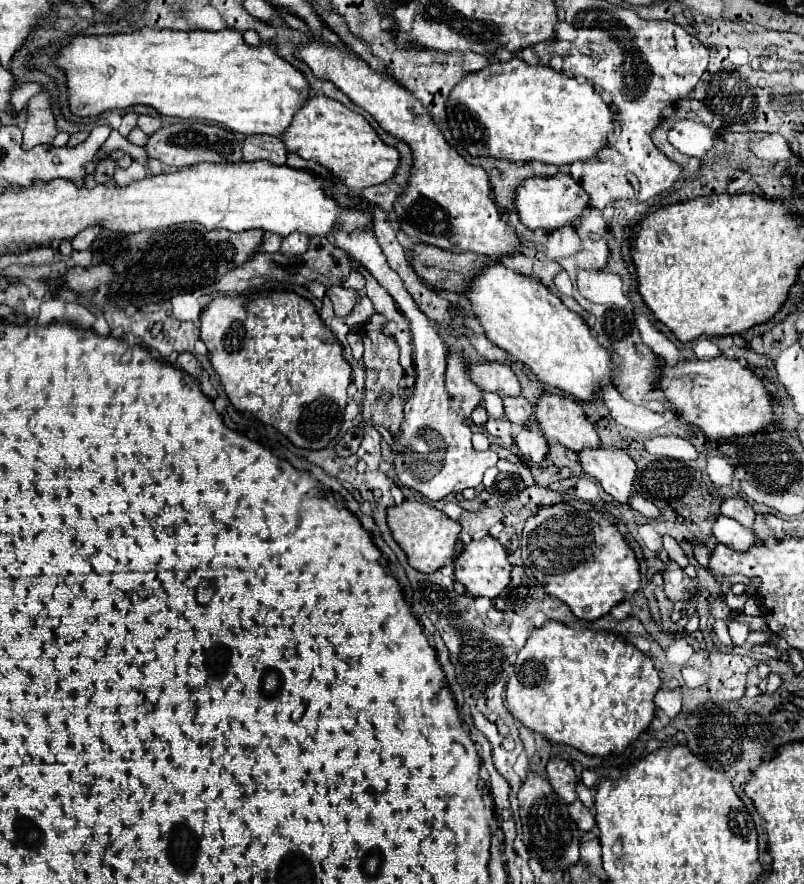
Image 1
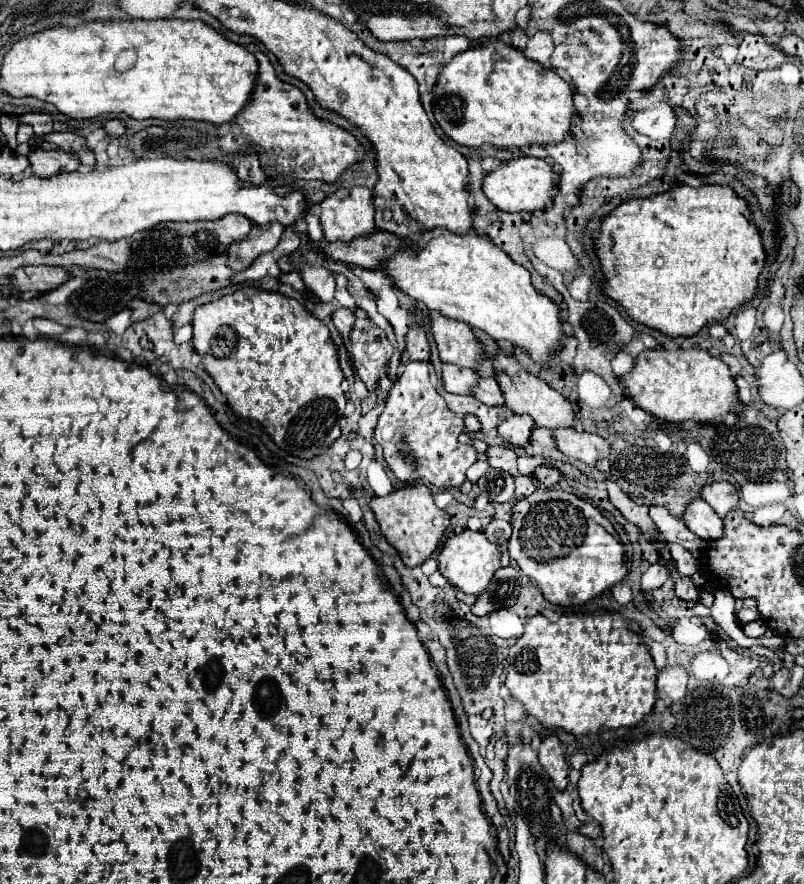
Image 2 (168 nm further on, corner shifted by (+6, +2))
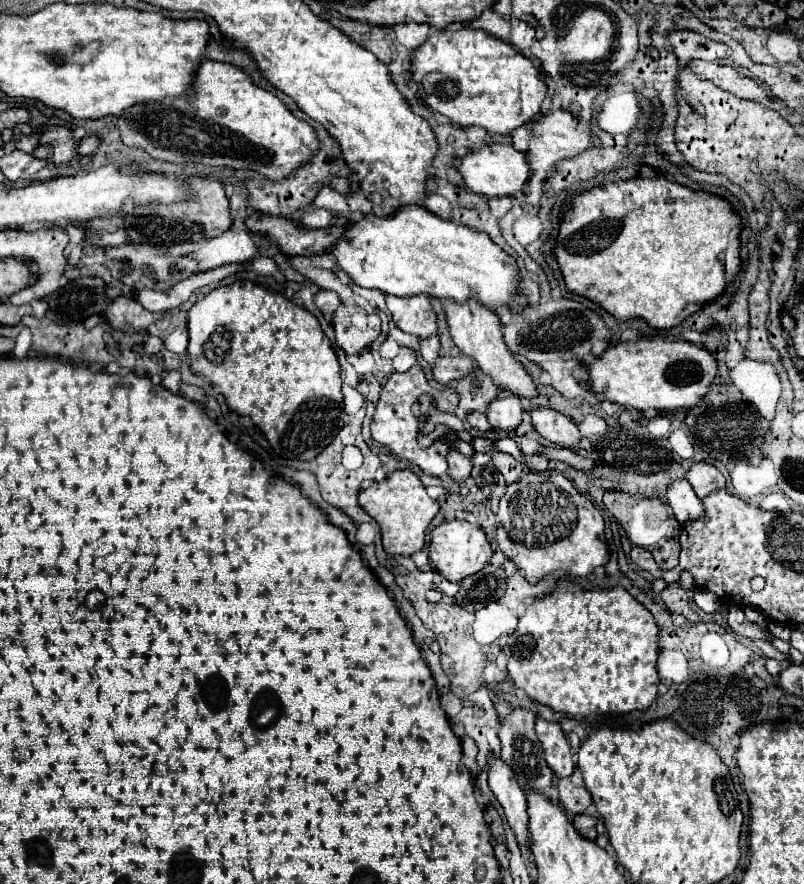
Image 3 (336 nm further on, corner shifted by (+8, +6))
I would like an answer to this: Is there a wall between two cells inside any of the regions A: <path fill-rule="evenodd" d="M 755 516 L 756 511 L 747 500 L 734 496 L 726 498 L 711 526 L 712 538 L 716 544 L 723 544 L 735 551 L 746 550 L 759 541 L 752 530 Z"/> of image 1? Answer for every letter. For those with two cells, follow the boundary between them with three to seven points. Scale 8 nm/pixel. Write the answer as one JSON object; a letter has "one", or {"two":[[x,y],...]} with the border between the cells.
{"A":{"two":[[720,514],[725,514],[744,526],[751,528]]}}

